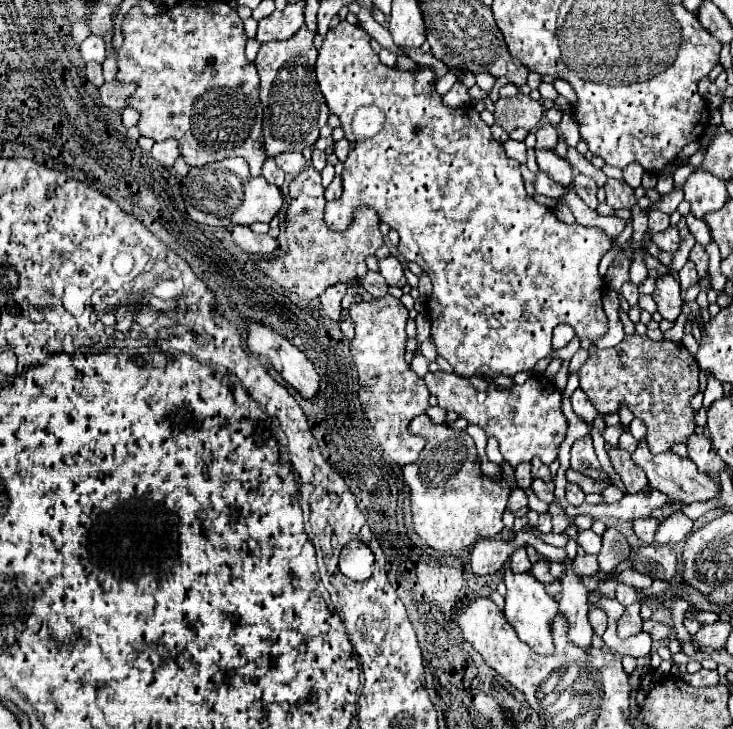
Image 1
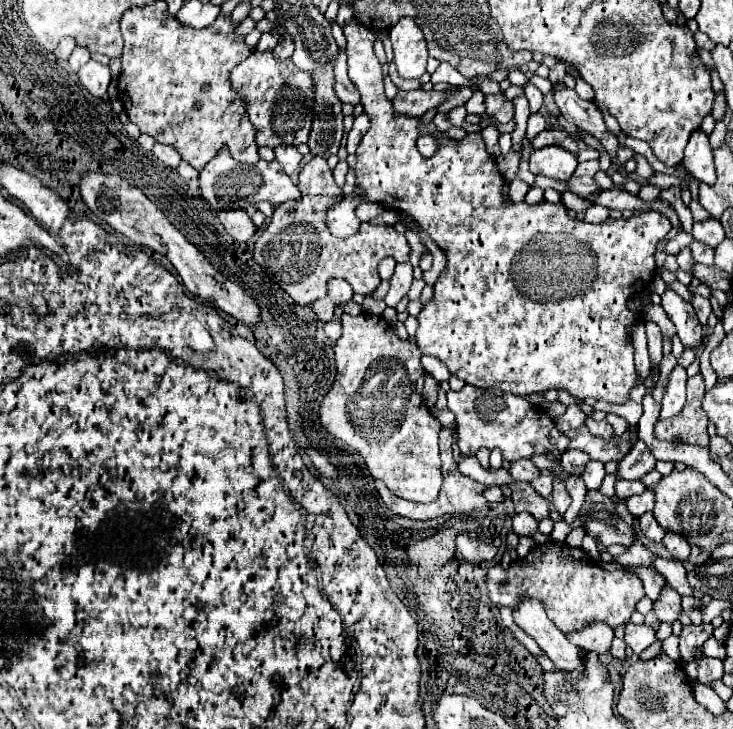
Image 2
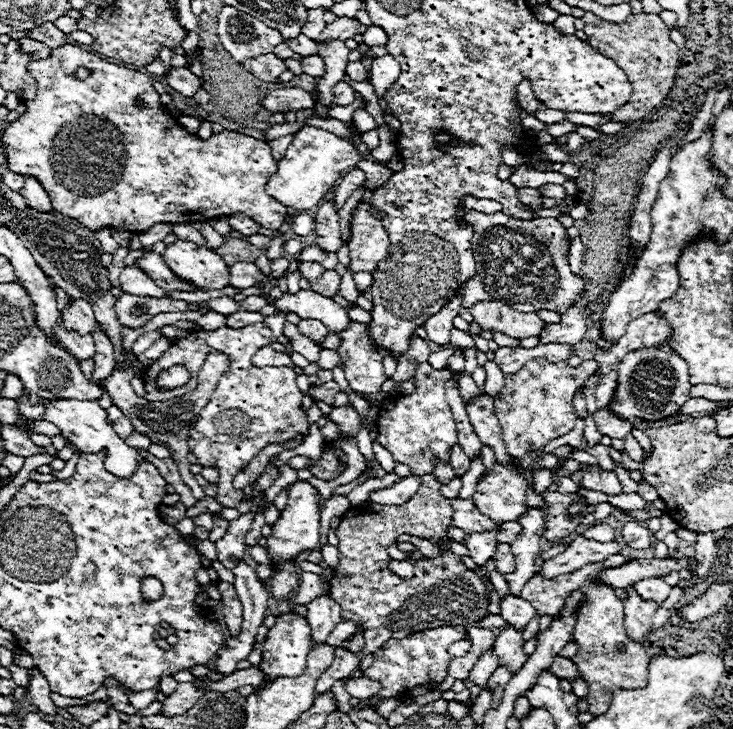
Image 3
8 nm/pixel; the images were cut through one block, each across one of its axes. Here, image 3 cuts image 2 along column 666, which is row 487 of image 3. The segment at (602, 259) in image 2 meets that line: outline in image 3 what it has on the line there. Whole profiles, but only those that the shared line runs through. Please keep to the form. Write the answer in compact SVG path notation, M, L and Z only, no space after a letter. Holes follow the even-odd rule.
M262 322L258 324L250 324L244 328L218 328L218 330L210 330L210 332L192 332L182 340L176 340L152 366L148 366L142 374L144 378L144 388L146 388L146 400L154 400L154 402L164 402L170 396L182 396L188 390L196 388L196 380L198 380L198 370L202 366L202 362L206 360L208 352L212 350L212 346L216 346L216 350L220 350L222 354L232 358L230 368L226 370L226 374L220 378L212 398L208 400L208 404L200 410L196 424L190 430L190 440L188 440L188 448L190 452L196 454L198 464L202 466L216 466L220 470L220 480L218 480L218 496L216 500L224 506L224 508L236 508L242 500L242 490L236 490L232 486L234 476L238 474L238 470L248 464L264 446L272 444L272 442L288 442L292 440L296 434L306 434L308 432L308 422L306 422L306 412L302 410L302 392L296 386L296 372L288 366L278 366L278 368L256 368L250 364L250 358L262 348L274 342L274 336L270 332L270 328ZM176 364L182 364L188 372L190 372L190 380L180 386L180 388L172 388L172 390L160 390L156 386L158 374L162 370L168 370ZM218 412L244 412L246 418L250 418L250 428L246 428L246 436L242 436L242 440L218 440L218 436L214 436L214 416L218 416Z

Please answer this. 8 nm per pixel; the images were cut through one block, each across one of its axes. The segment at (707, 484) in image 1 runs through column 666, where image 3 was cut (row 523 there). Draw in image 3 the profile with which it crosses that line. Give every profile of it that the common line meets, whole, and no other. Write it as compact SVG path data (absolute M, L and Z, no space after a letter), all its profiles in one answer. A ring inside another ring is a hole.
M472 498L466 500L452 500L452 508L454 508L454 516L452 516L452 524L456 528L462 528L466 534L474 534L474 532L488 532L496 528L496 522L492 518L488 518L486 514L482 514Z

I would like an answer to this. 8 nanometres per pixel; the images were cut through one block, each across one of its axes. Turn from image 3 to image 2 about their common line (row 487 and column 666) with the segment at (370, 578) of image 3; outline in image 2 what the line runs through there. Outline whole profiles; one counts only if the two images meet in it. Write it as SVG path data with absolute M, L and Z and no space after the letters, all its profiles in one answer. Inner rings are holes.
M700 374L688 378L688 400L682 412L678 412L670 420L660 420L654 426L654 436L658 440L672 440L682 438L684 444L696 444L696 446L708 446L710 436L706 432L708 416L702 408L704 398L704 380Z

